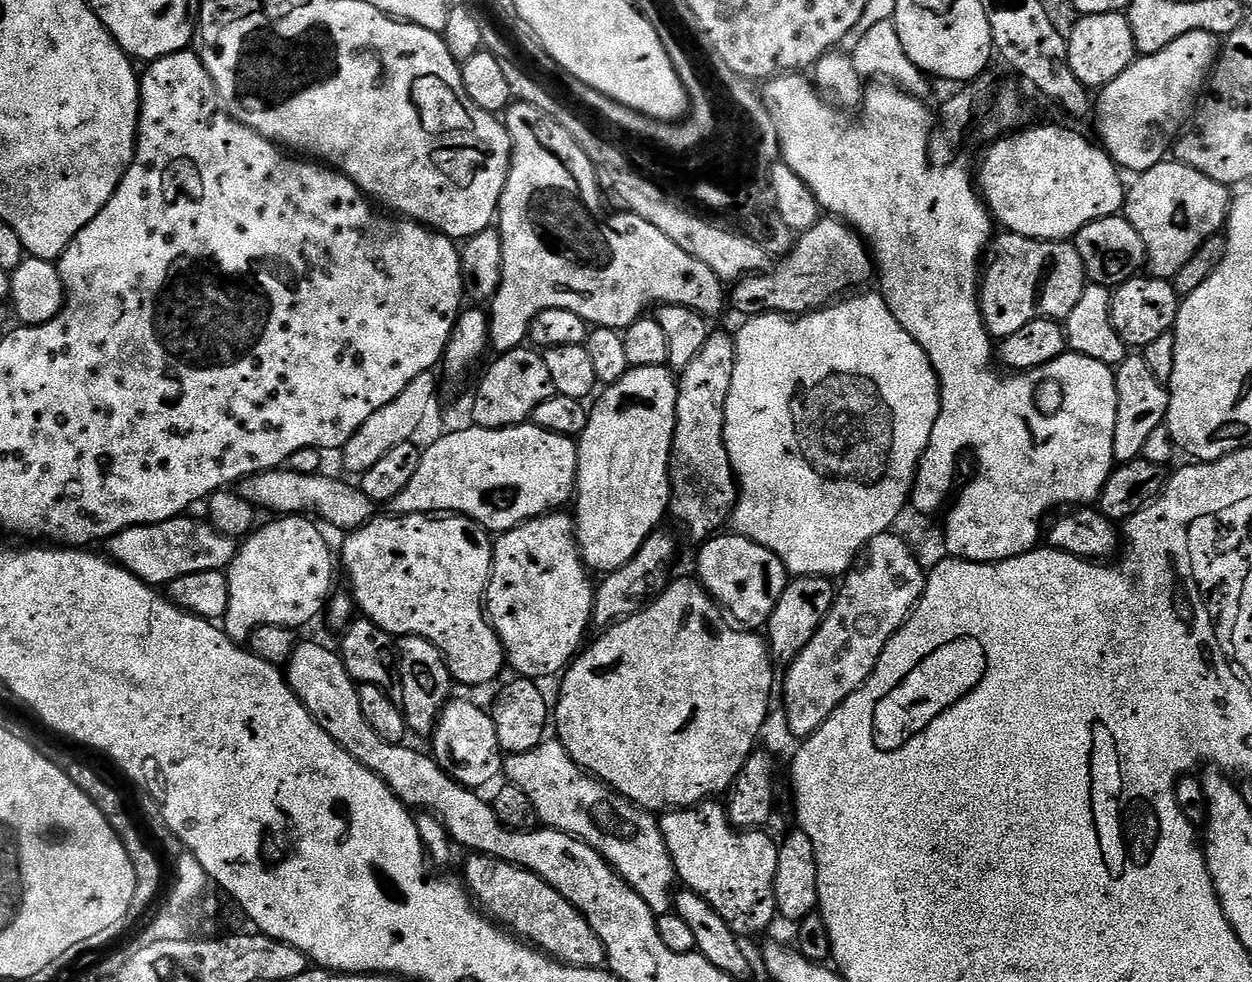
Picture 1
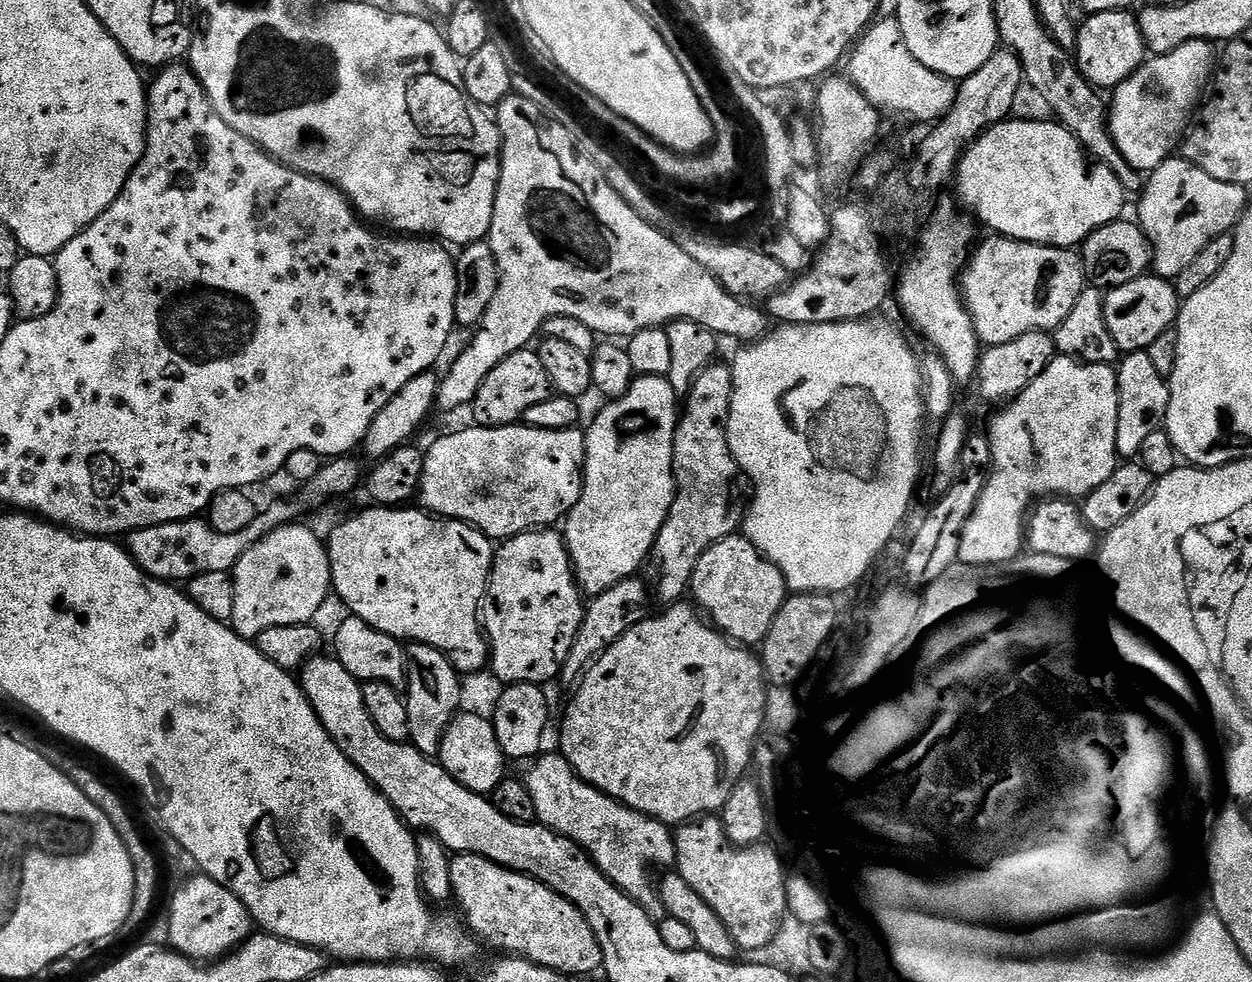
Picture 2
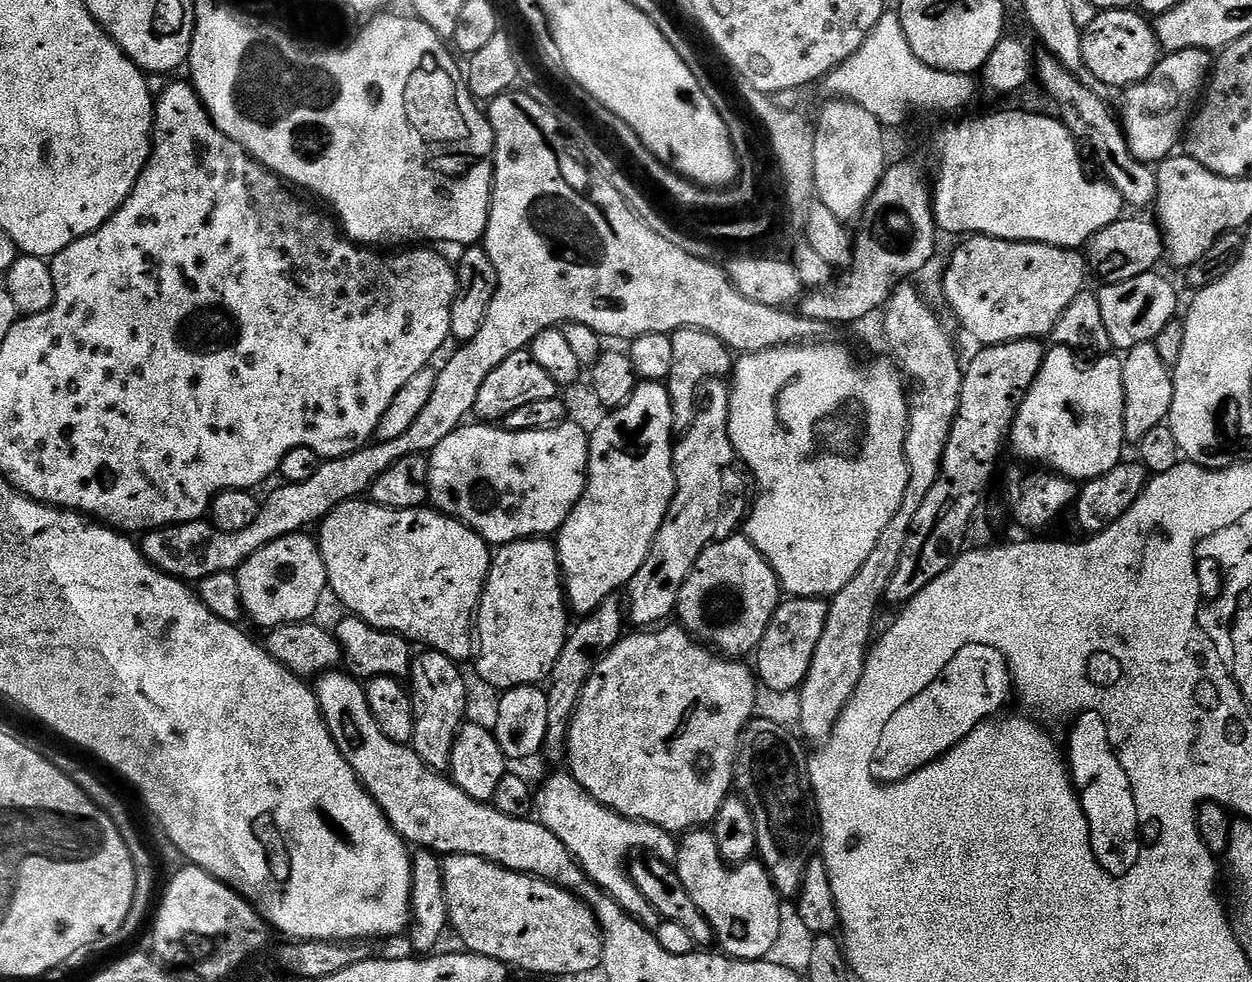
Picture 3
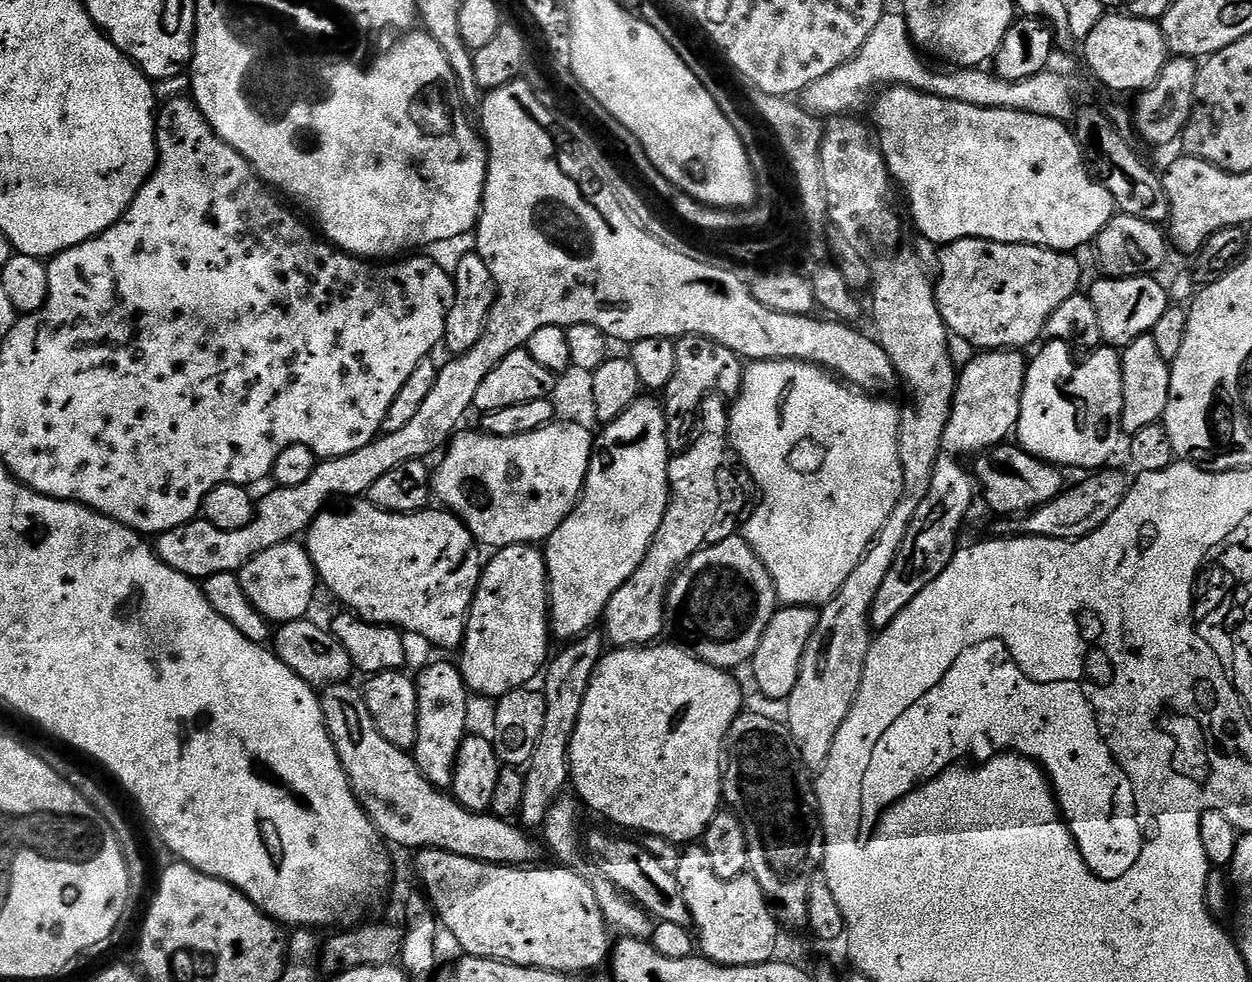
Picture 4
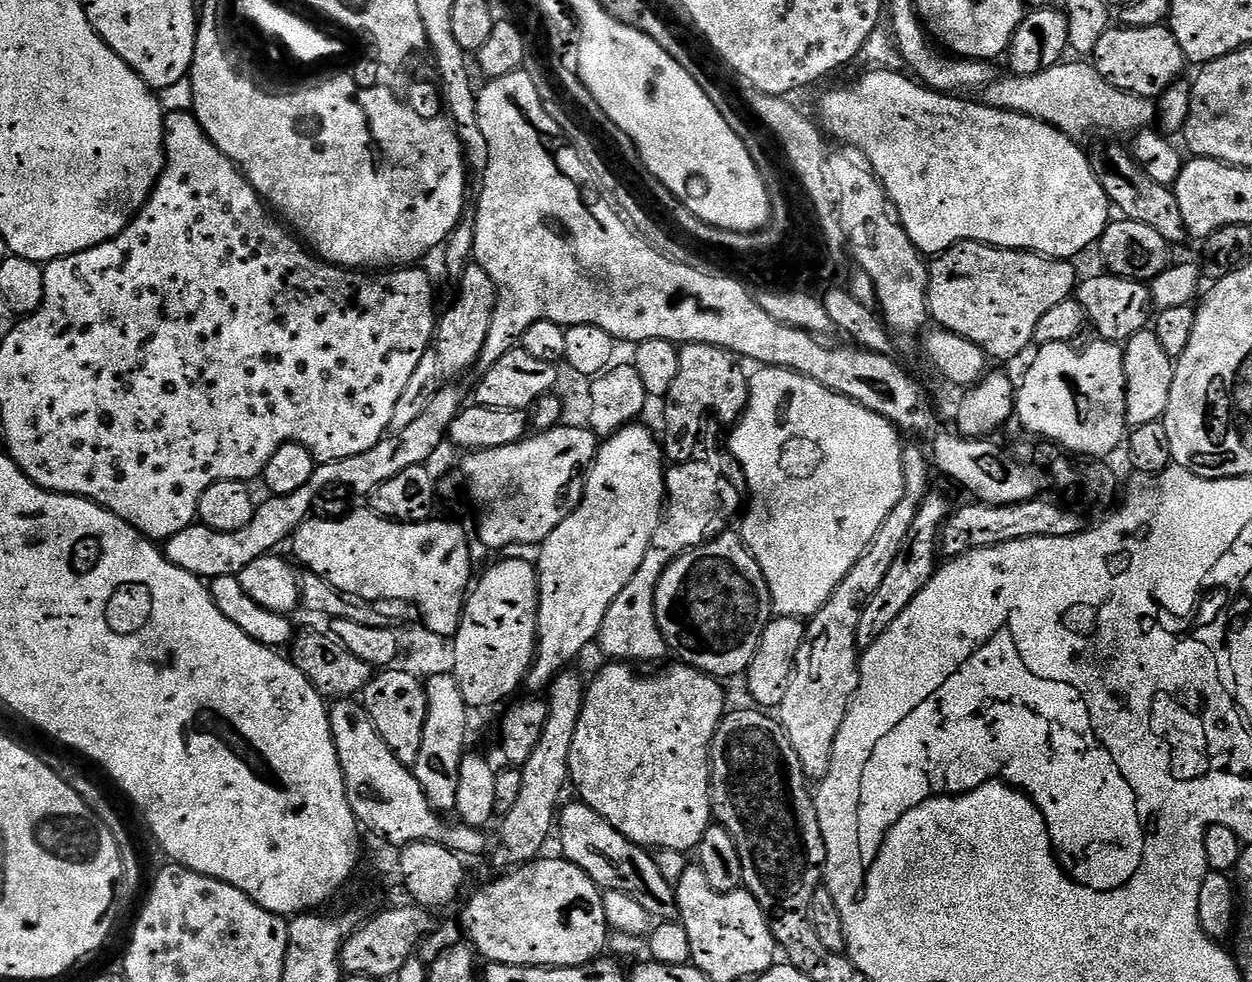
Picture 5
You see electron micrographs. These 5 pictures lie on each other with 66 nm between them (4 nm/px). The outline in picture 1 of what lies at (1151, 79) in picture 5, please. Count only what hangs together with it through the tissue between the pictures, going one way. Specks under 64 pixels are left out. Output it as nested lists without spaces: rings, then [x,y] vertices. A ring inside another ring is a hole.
[[[1124,12],[1080,16],[1066,39],[1070,50],[1070,68],[1090,90],[1099,90],[1105,84],[1114,82],[1114,78],[1118,78],[1118,74],[1122,74],[1122,70],[1129,68],[1138,58],[1134,30],[1130,28]]]

